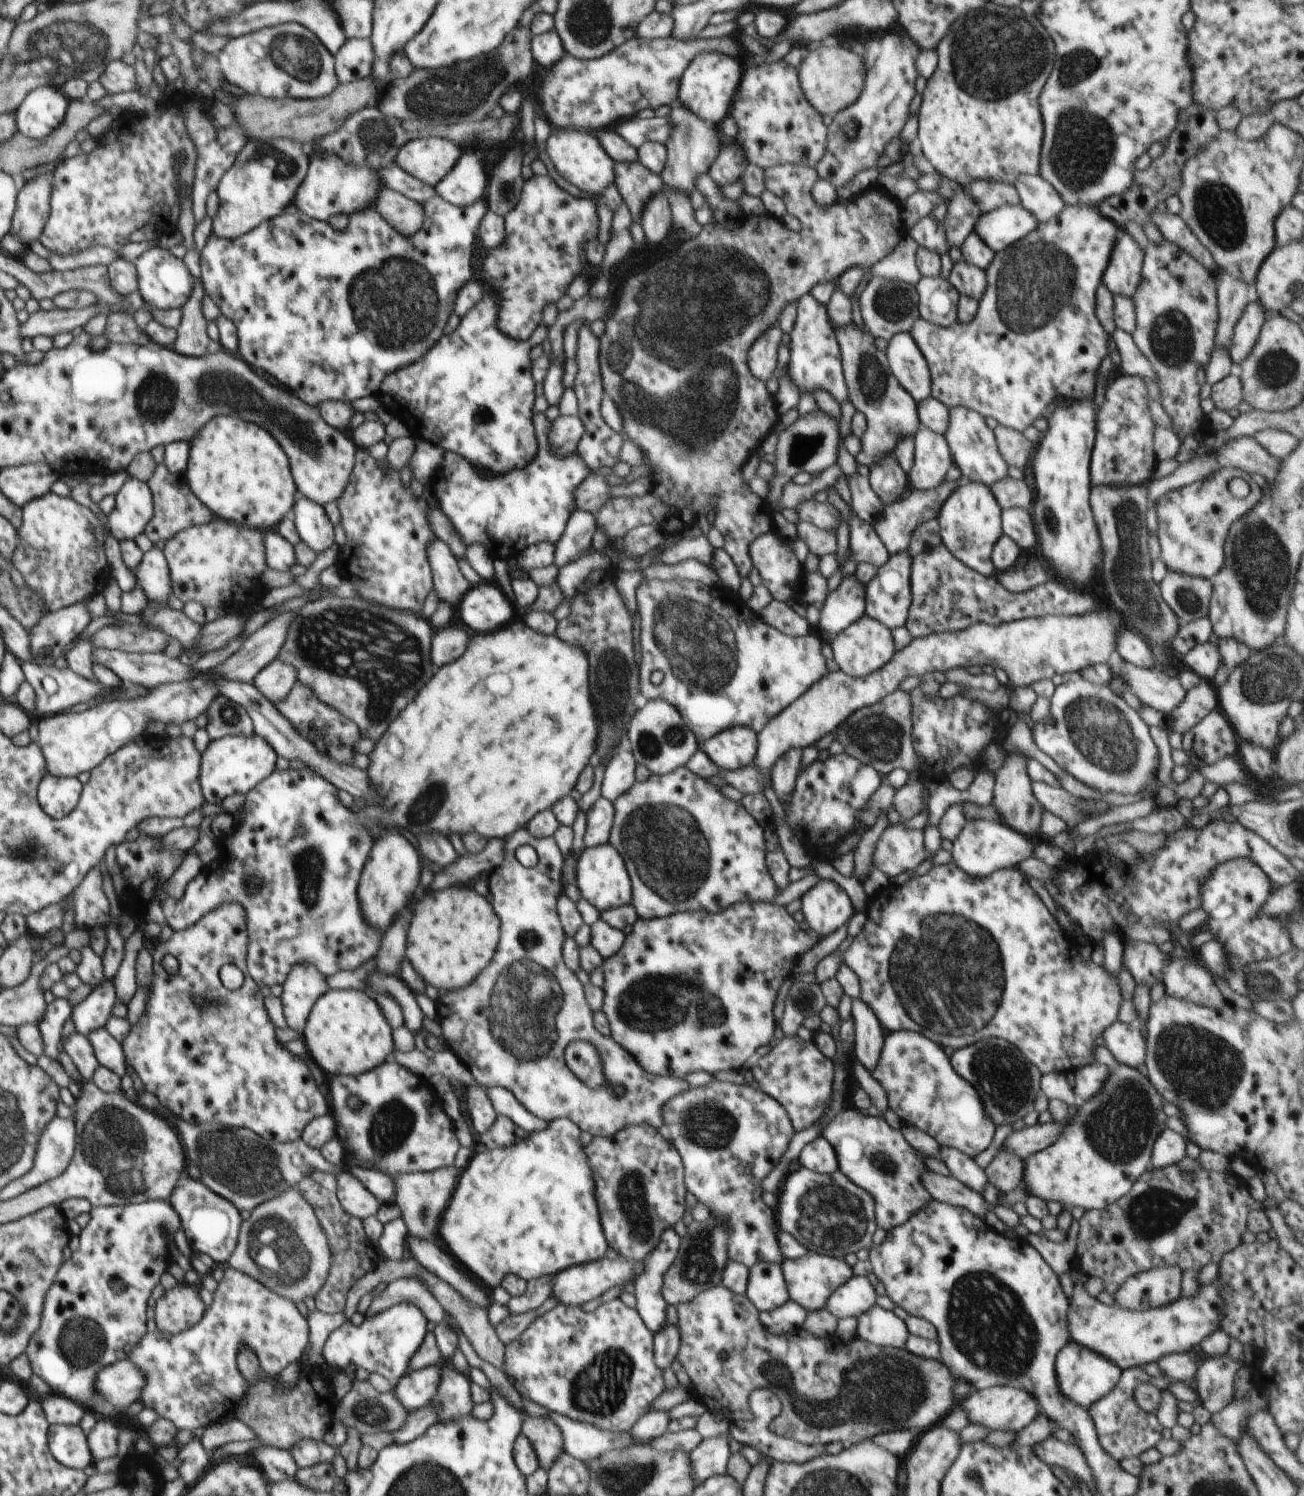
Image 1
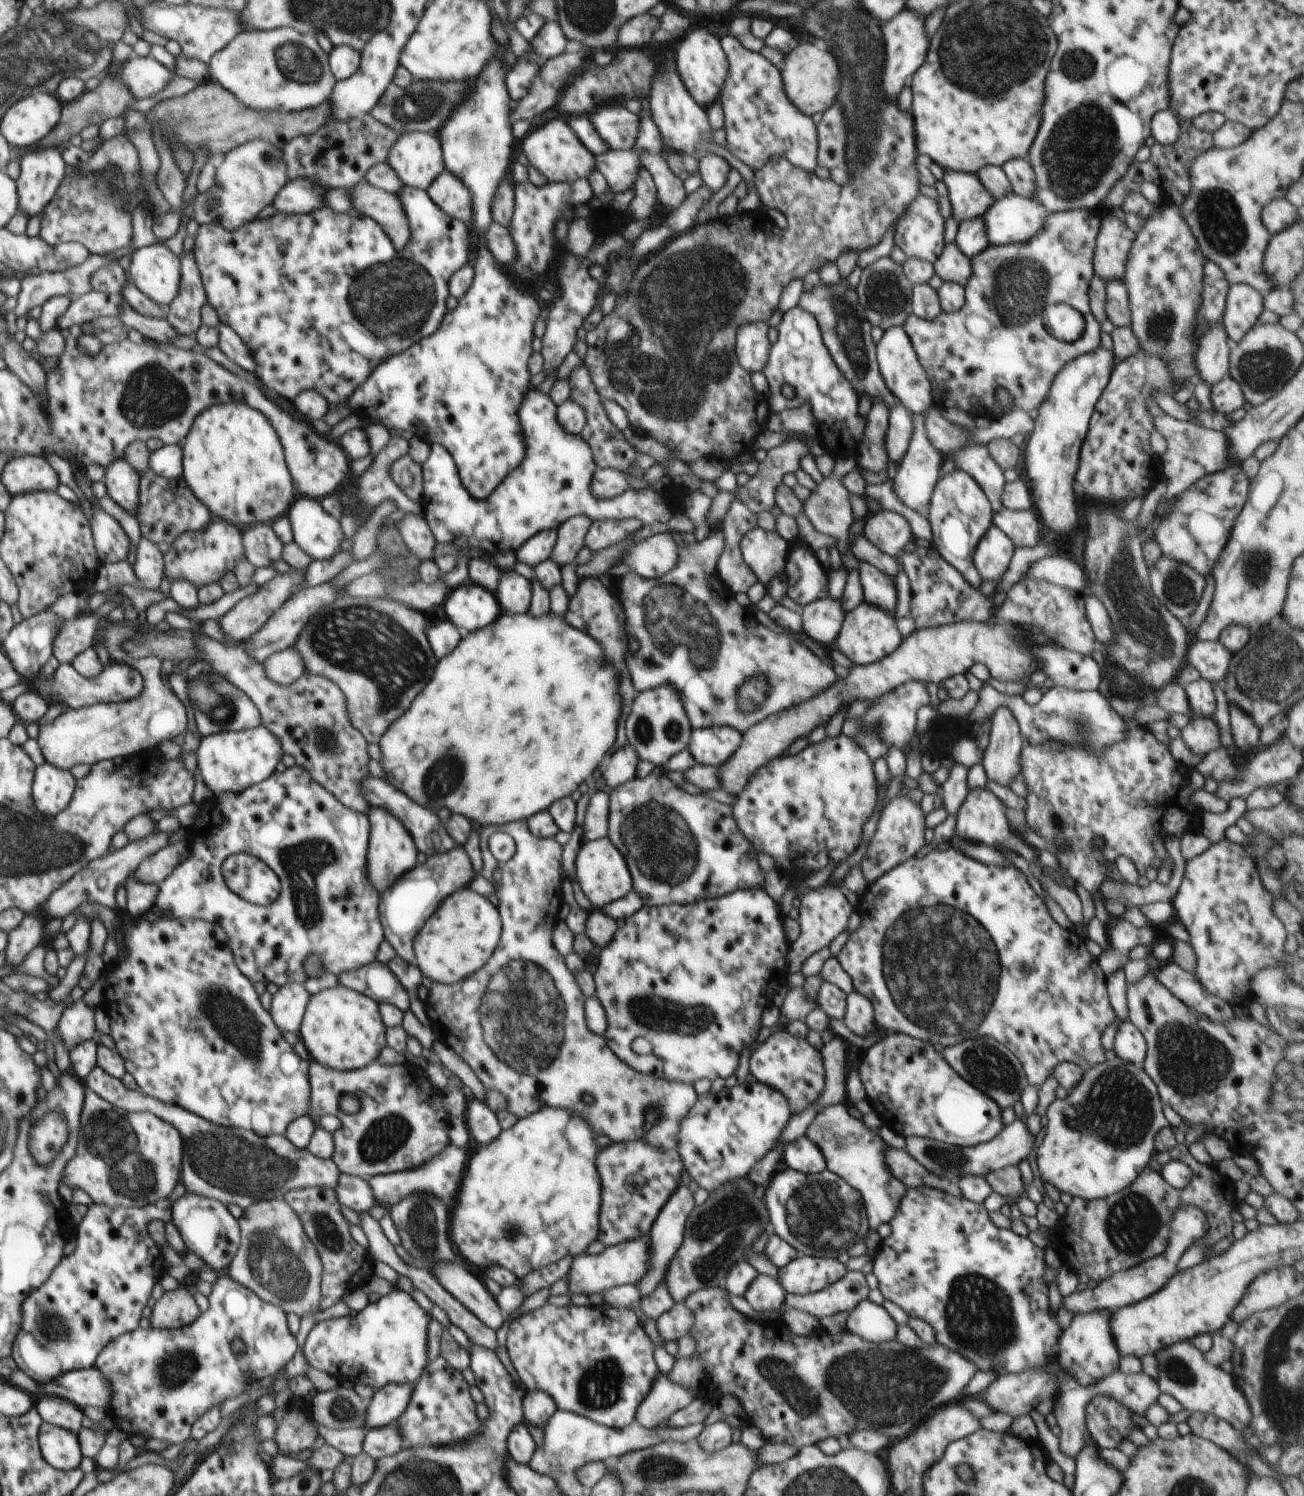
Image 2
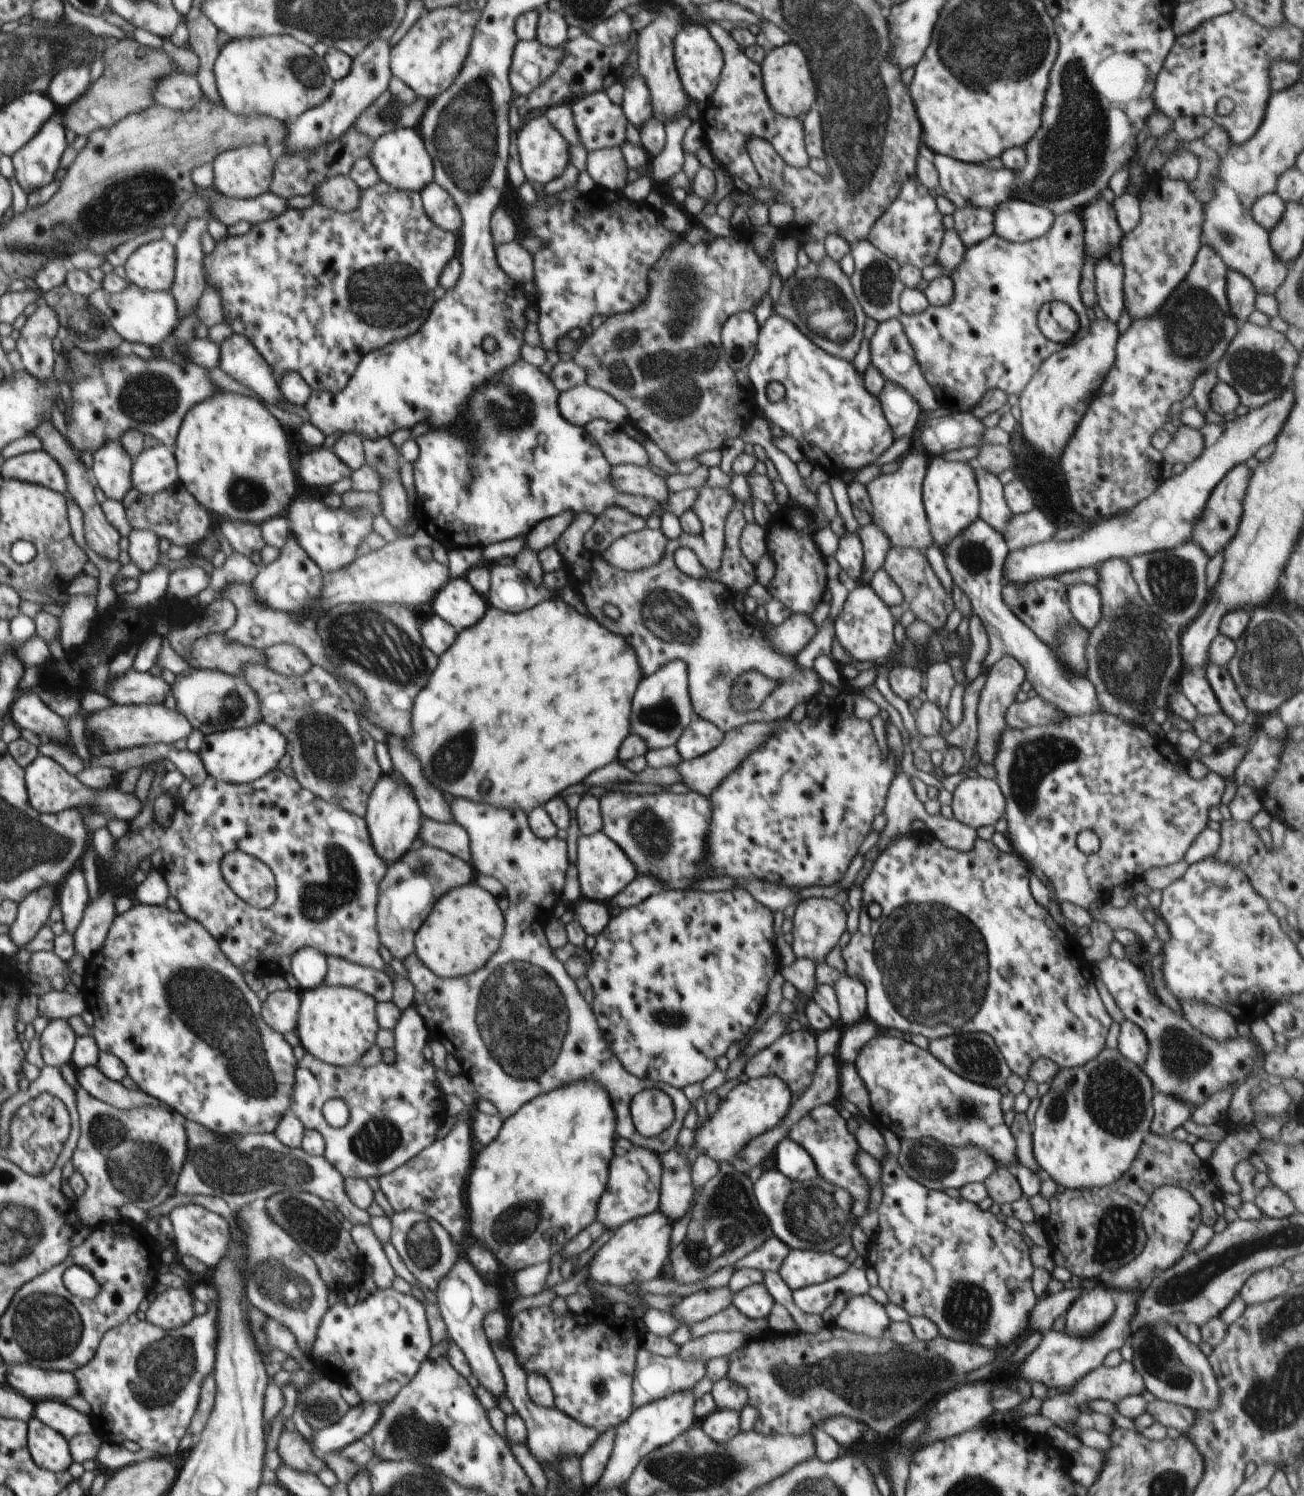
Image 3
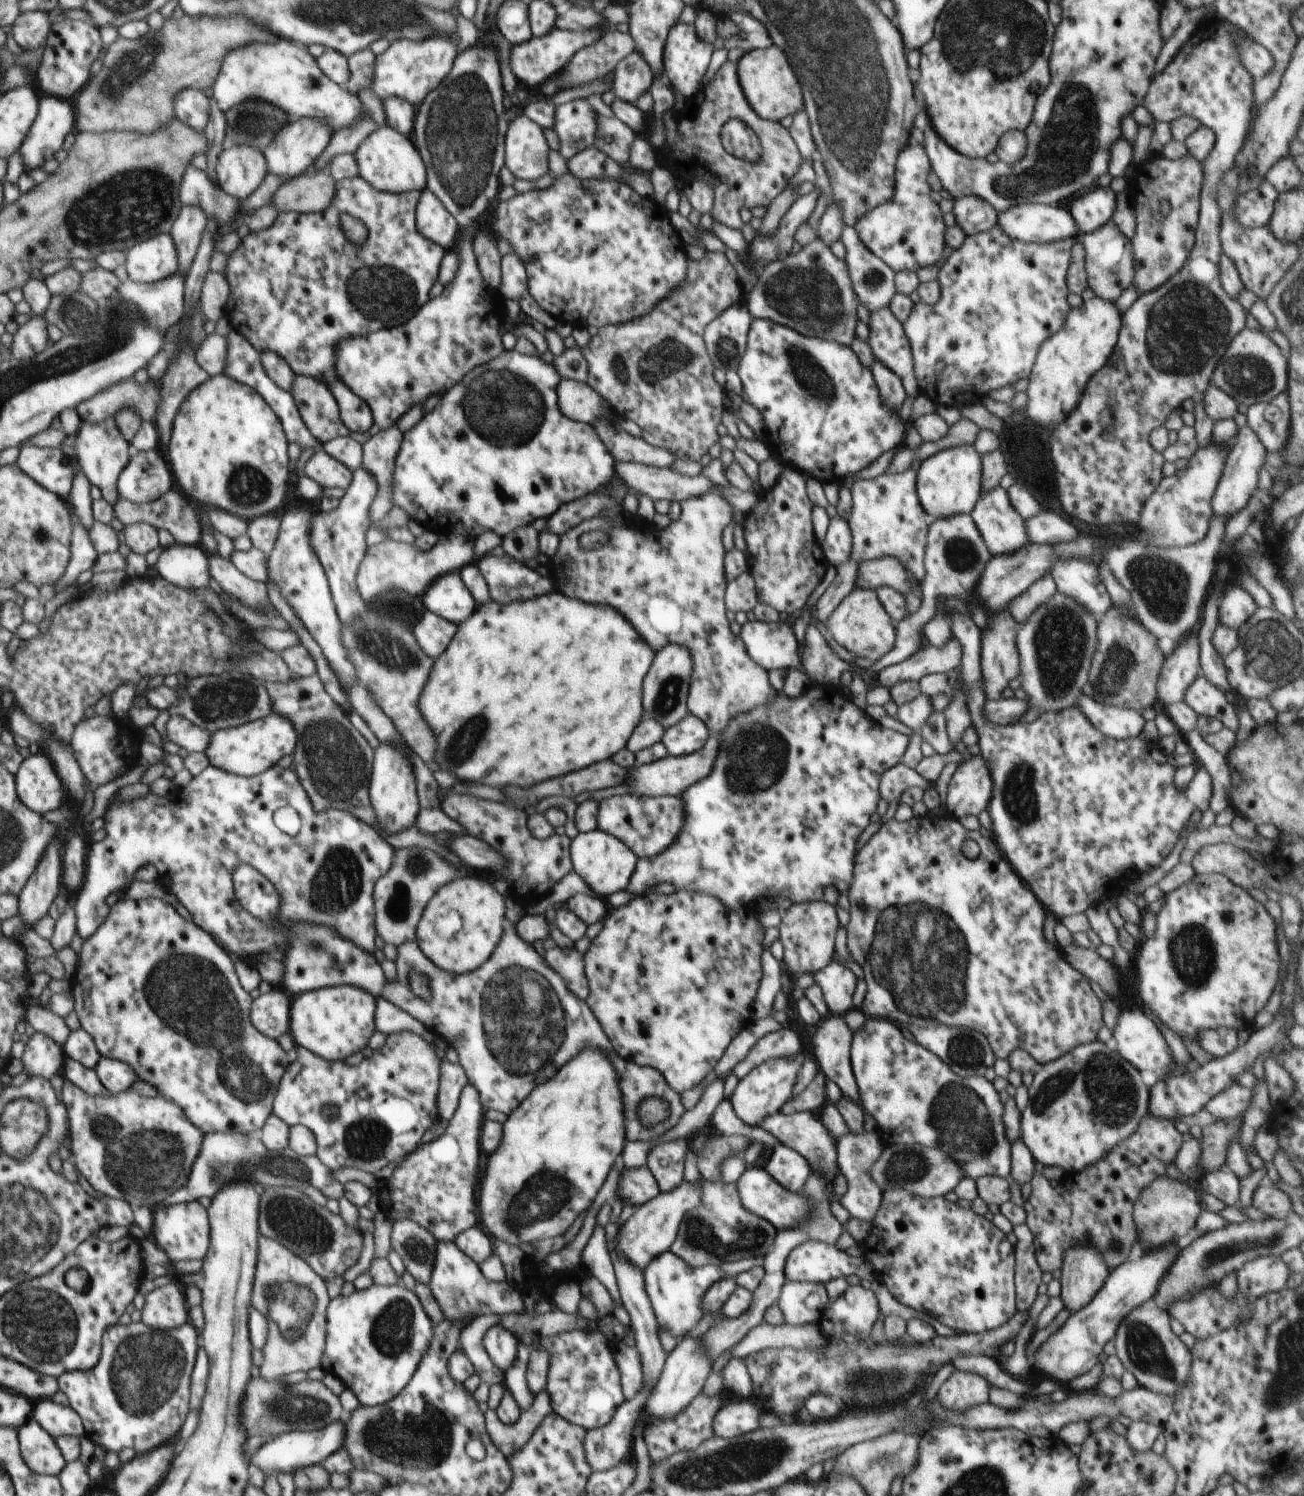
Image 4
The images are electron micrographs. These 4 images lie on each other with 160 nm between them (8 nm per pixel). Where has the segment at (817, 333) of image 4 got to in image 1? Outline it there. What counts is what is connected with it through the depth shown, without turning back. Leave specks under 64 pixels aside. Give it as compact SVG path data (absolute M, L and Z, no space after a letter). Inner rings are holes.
M854 323L846 324L842 328L836 328L832 324L832 328L840 348L849 401L856 411L864 414L868 422L868 428L861 438L862 449L855 457L855 461L870 469L870 466L874 466L878 460L894 453L896 442L902 436L913 436L918 432L921 423L918 418L917 403L900 386L894 374L891 374L885 353L876 348L875 339L867 329L861 330Z

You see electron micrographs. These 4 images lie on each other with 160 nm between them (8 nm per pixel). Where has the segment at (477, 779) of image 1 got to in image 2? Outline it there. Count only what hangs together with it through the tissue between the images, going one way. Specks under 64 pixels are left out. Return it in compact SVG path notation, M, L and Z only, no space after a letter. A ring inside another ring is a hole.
M502 611L494 624L462 638L458 648L450 656L438 662L432 680L416 696L416 700L411 703L407 712L390 724L390 728L379 741L382 753L379 762L388 776L387 782L393 788L406 794L410 800L424 806L432 813L440 808L448 808L451 814L460 814L468 821L472 820L480 825L504 825L516 820L527 820L538 812L549 811L549 807L556 800L571 797L584 781L591 782L594 772L602 766L606 752L612 748L618 734L620 704L616 702L616 694L618 694L616 670L604 662L602 646L592 636L586 636L586 632L570 626L564 620L564 615L556 615L552 611L544 616Z

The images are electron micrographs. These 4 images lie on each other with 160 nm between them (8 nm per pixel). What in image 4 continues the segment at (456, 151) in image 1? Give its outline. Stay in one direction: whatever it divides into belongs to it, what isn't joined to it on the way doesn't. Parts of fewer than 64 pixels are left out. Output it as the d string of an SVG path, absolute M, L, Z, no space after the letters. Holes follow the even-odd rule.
M383 127L370 134L354 154L358 164L359 177L378 191L406 193L427 189L427 171L424 160L412 142L411 137L398 133L391 127Z

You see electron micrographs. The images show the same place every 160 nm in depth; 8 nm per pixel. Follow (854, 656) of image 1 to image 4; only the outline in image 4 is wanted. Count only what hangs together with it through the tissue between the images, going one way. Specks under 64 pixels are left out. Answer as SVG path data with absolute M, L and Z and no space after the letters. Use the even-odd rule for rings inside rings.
M856 587L850 592L836 611L825 622L830 630L830 635L848 652L855 657L869 658L874 661L890 653L894 648L896 632L891 624L891 617L882 607L874 589L862 589Z

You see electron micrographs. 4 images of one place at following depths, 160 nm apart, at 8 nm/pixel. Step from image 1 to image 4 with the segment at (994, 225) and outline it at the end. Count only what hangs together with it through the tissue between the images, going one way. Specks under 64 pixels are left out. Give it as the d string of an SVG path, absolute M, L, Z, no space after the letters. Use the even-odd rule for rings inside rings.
M1018 201L1009 210L997 214L997 225L1010 239L1024 243L1048 243L1074 238L1080 233L1066 205L1056 207Z

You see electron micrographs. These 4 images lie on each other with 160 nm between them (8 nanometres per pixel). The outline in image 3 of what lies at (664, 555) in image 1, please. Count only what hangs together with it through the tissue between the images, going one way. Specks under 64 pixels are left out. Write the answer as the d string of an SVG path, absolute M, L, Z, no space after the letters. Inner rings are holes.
M644 528L622 536L600 555L614 567L628 571L642 570L662 560L666 542L668 540L660 529Z

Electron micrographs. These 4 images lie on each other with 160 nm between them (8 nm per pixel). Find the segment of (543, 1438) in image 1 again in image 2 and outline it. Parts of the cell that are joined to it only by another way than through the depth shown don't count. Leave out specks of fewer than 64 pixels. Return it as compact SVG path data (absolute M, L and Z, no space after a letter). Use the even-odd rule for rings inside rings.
M526 1390L522 1408L525 1421L543 1430L549 1428L550 1419L557 1410L552 1396L542 1390Z

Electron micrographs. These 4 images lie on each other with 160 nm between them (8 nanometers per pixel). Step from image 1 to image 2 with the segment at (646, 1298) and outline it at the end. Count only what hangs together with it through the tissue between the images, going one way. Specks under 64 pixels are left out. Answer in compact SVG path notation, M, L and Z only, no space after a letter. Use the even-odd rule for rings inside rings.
M681 1183L676 1188L676 1192L670 1196L670 1200L662 1206L660 1214L656 1216L656 1220L654 1220L654 1224L652 1224L650 1233L647 1236L648 1248L650 1248L650 1268L648 1268L648 1274L635 1285L638 1286L638 1290L640 1290L642 1296L650 1296L662 1284L664 1272L667 1272L672 1258L676 1255L678 1248L682 1246L685 1225L694 1206L695 1201L692 1192Z

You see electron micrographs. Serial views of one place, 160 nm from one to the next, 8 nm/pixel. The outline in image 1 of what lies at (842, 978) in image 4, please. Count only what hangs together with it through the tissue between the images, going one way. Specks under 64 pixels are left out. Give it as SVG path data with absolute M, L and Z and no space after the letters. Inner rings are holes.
M861 999L852 1000L854 1020L854 1047L851 1057L856 1058L870 1073L880 1060L886 1031L880 1025L872 1008Z

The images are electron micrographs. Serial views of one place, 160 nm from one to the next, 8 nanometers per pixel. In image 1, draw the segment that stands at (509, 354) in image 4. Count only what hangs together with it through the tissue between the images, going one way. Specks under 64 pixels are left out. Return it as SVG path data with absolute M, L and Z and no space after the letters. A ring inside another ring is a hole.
M545 413L533 414L532 424L535 429L537 452L535 458L522 470L512 470L504 476L487 480L482 478L482 474L468 460L464 460L462 456L458 456L454 452L445 451L442 462L429 481L442 507L439 509L452 522L452 530L464 542L464 546L480 544L486 548L494 560L517 560L526 548L532 544L538 544L538 542L549 541L556 545L570 516L577 510L576 500L574 500L576 488L591 474L591 469L577 452L574 452L572 456L566 456L566 458L558 458L554 454L549 442L552 422L546 418Z

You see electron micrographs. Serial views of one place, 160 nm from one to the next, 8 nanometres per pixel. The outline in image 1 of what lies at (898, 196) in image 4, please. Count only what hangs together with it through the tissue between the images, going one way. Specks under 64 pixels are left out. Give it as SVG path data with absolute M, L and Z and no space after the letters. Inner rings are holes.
M931 215L918 220L918 223L907 232L919 247L928 248L940 256L949 252L950 247L946 234L944 234L944 228Z

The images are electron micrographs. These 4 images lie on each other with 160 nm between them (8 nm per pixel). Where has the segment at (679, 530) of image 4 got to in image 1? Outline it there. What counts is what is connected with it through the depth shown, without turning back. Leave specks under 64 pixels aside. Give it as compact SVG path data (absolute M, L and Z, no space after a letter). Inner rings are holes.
M576 510L570 516L562 536L555 545L554 564L560 567L581 557L591 547L596 519L590 512ZM643 579L635 593L641 618L639 690L648 700L658 698L672 704L694 734L699 746L708 738L734 726L746 726L756 733L760 732L768 720L790 706L830 672L822 654L824 642L814 634L800 637L783 634L765 624L760 614L754 613L737 592L717 587L714 596L714 587L697 581ZM656 670L664 674L660 684L650 682L650 674Z

